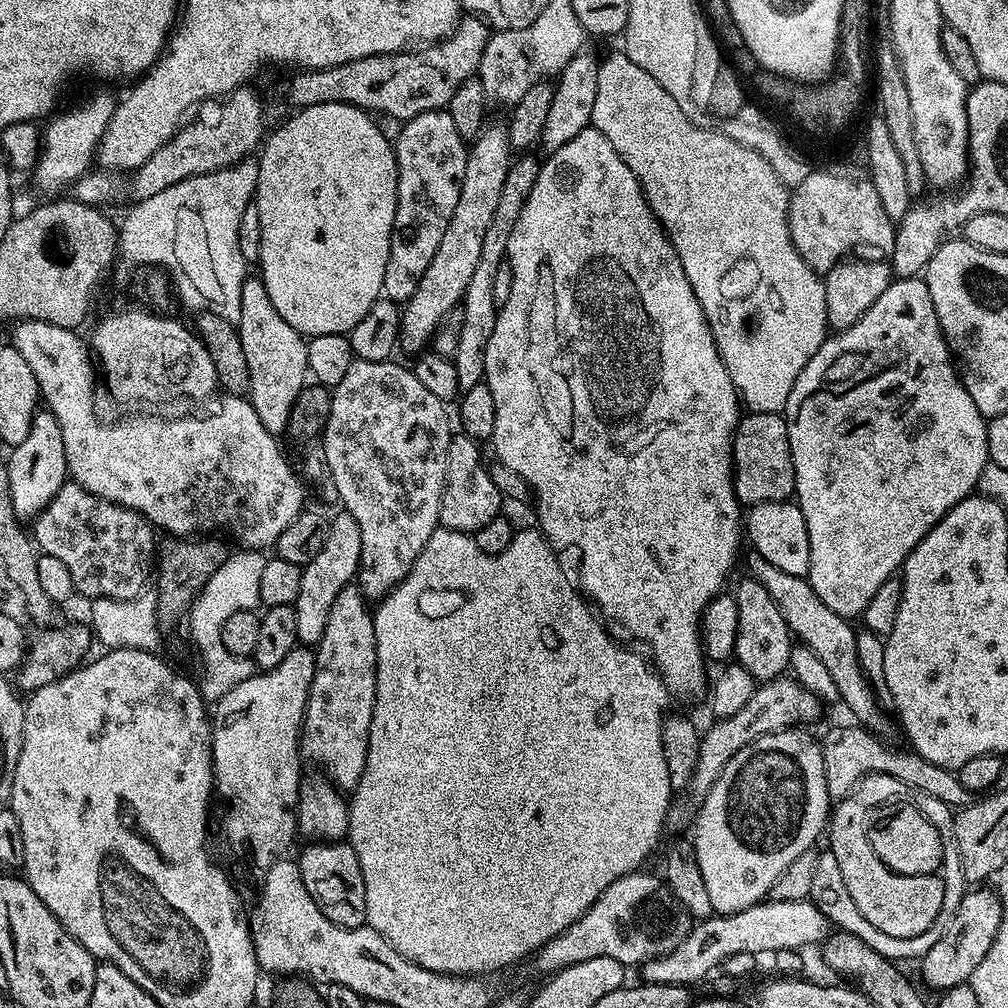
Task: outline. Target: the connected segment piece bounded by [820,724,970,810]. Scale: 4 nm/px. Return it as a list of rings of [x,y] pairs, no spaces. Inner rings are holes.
[[[860,724],[854,726],[834,726],[825,736],[821,737],[821,748],[823,750],[824,769],[826,770],[826,782],[828,786],[828,795],[832,798],[841,798],[848,796],[858,787],[858,781],[869,775],[869,773],[886,773],[898,778],[905,787],[921,788],[926,790],[926,794],[934,794],[934,798],[946,802],[949,808],[959,810],[969,803],[970,793],[966,786],[962,786],[959,777],[951,769],[936,767],[933,763],[926,762],[920,755],[911,749],[900,750],[884,744],[878,740],[875,733],[872,733],[867,727]]]

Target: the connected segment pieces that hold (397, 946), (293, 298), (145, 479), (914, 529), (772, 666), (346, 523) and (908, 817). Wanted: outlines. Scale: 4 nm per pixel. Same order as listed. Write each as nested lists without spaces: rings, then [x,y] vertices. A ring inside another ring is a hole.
[[[437,527],[436,533],[426,542],[422,554],[414,562],[414,566],[406,574],[406,578],[397,584],[383,600],[375,605],[372,621],[374,622],[374,638],[376,639],[376,697],[374,698],[374,718],[370,722],[370,742],[366,754],[366,764],[362,770],[362,778],[356,788],[351,789],[350,805],[348,807],[348,835],[347,843],[351,844],[354,854],[358,854],[358,866],[362,866],[362,882],[366,886],[366,924],[367,927],[378,930],[398,954],[410,958],[416,964],[420,964],[426,970],[435,972],[448,972],[452,976],[479,976],[483,977],[484,972],[500,972],[519,960],[527,961],[529,957],[537,952],[543,944],[550,942],[558,934],[566,930],[618,878],[637,871],[640,864],[656,848],[660,840],[660,831],[664,832],[665,820],[668,816],[668,809],[674,803],[674,789],[670,782],[670,770],[666,770],[666,758],[662,750],[662,730],[666,719],[664,707],[670,701],[670,693],[660,673],[643,655],[631,652],[620,644],[615,644],[608,637],[606,629],[600,625],[601,617],[586,603],[585,597],[568,581],[566,573],[560,569],[556,561],[557,549],[553,548],[548,540],[535,527],[524,528],[513,535],[510,546],[502,550],[497,556],[487,556],[478,550],[475,539],[467,532],[455,532],[449,528]]]
[[[326,102],[318,106],[310,106],[302,108],[291,113],[293,116],[285,122],[281,128],[276,128],[267,133],[266,139],[263,141],[262,147],[258,152],[258,182],[256,183],[256,195],[254,203],[258,206],[258,218],[262,221],[262,250],[260,251],[260,259],[258,261],[258,275],[266,286],[266,294],[270,298],[270,302],[274,302],[274,310],[278,310],[278,314],[282,314],[282,318],[286,318],[286,322],[290,322],[290,326],[294,326],[294,330],[298,330],[300,335],[305,338],[313,336],[321,336],[322,334],[347,334],[351,332],[354,326],[358,326],[358,322],[362,322],[366,310],[370,310],[370,306],[374,306],[374,302],[381,299],[383,293],[383,274],[386,271],[386,262],[390,258],[390,238],[392,237],[392,227],[394,226],[394,214],[396,213],[396,191],[398,190],[398,170],[396,169],[396,150],[391,139],[384,137],[384,132],[375,124],[373,117],[365,112],[363,108],[356,108],[353,104],[340,104],[338,102]]]
[[[17,320],[11,325],[10,331],[12,331],[11,347],[16,348],[18,354],[22,354],[22,358],[26,358],[30,370],[34,370],[34,378],[38,378],[41,401],[46,405],[47,411],[52,412],[54,418],[58,418],[58,426],[62,426],[62,446],[66,450],[66,466],[71,483],[90,490],[90,494],[94,494],[98,498],[106,498],[111,504],[121,504],[142,514],[152,523],[153,528],[157,530],[165,528],[169,537],[192,538],[197,534],[223,534],[225,537],[233,536],[241,549],[271,549],[282,532],[298,518],[301,512],[305,511],[305,481],[297,469],[296,472],[292,469],[291,462],[284,457],[283,450],[276,445],[277,437],[272,436],[270,430],[266,430],[266,426],[262,426],[258,414],[254,414],[251,400],[242,396],[221,395],[220,405],[217,406],[216,412],[202,417],[201,420],[196,416],[184,416],[181,420],[163,420],[160,416],[128,416],[125,420],[118,421],[117,424],[103,424],[96,417],[96,376],[98,380],[98,372],[94,367],[94,356],[85,337],[83,340],[79,336],[81,334],[79,331],[37,320]]]
[[[920,276],[893,279],[892,284],[886,286],[885,292],[879,296],[878,302],[874,302],[874,306],[870,306],[870,310],[866,310],[866,314],[862,314],[862,318],[858,318],[858,322],[854,322],[849,328],[839,329],[835,334],[829,335],[825,339],[824,345],[818,350],[818,354],[814,354],[814,358],[810,358],[810,362],[806,362],[802,374],[798,374],[798,382],[794,382],[794,390],[790,390],[790,398],[786,402],[782,415],[788,424],[790,458],[794,458],[794,478],[796,479],[794,500],[802,510],[802,518],[806,518],[806,530],[810,534],[810,570],[806,579],[811,584],[814,594],[818,594],[818,598],[822,598],[822,602],[826,602],[826,606],[830,606],[830,610],[834,610],[834,614],[845,618],[859,617],[866,610],[866,606],[870,606],[870,598],[874,598],[874,594],[878,594],[878,589],[882,586],[882,582],[893,579],[903,569],[904,559],[912,553],[914,546],[918,546],[918,542],[922,542],[922,538],[926,538],[928,531],[954,505],[962,502],[966,497],[973,495],[977,491],[982,478],[982,470],[990,462],[988,459],[988,420],[980,413],[978,406],[974,406],[970,394],[966,394],[966,386],[960,380],[960,373],[956,371],[952,353],[948,351],[948,341],[944,339],[944,332],[940,329],[938,314],[934,312],[934,302],[931,301],[930,290],[924,279]]]
[[[755,578],[747,579],[734,589],[740,615],[734,660],[745,667],[757,682],[771,682],[789,671],[794,637],[788,631],[786,618],[782,618],[782,610],[778,610],[778,602],[774,602],[770,590]]]
[[[346,511],[337,512],[336,517],[331,517],[321,549],[308,564],[303,565],[302,586],[294,607],[298,618],[298,641],[304,646],[320,643],[322,630],[326,630],[326,618],[330,618],[330,606],[334,606],[334,598],[338,598],[339,591],[357,579],[360,571],[362,544],[358,535],[358,522],[354,522],[354,518]]]
[[[911,802],[903,803],[897,803],[897,808],[886,813],[881,820],[871,821],[868,841],[874,854],[878,854],[878,858],[890,871],[903,876],[931,876],[941,867],[943,858],[940,835],[926,814],[922,814]]]

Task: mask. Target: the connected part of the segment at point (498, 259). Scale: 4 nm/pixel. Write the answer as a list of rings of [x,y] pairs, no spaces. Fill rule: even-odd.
[[[532,154],[517,155],[508,167],[506,182],[502,182],[502,195],[498,197],[498,206],[490,217],[490,226],[486,229],[482,241],[482,255],[478,258],[474,275],[470,277],[470,286],[466,286],[462,301],[462,330],[458,334],[458,350],[451,356],[456,367],[456,386],[460,390],[481,383],[484,379],[486,342],[490,342],[490,334],[494,334],[498,311],[494,302],[494,278],[498,274],[498,266],[506,263],[514,222],[518,222],[518,214],[522,214],[522,206],[526,206],[526,198],[530,190],[534,190],[534,182],[540,173],[541,161],[528,155]]]

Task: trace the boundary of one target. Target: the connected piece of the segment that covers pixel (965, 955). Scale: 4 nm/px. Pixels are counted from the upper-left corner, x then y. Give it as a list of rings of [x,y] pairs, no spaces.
[[[976,886],[965,892],[956,912],[943,925],[938,942],[919,958],[920,972],[930,987],[947,990],[969,983],[978,962],[986,958],[986,950],[990,950],[990,942],[994,942],[994,936],[998,934],[998,926],[1002,922],[1000,893],[986,887],[988,886]]]

